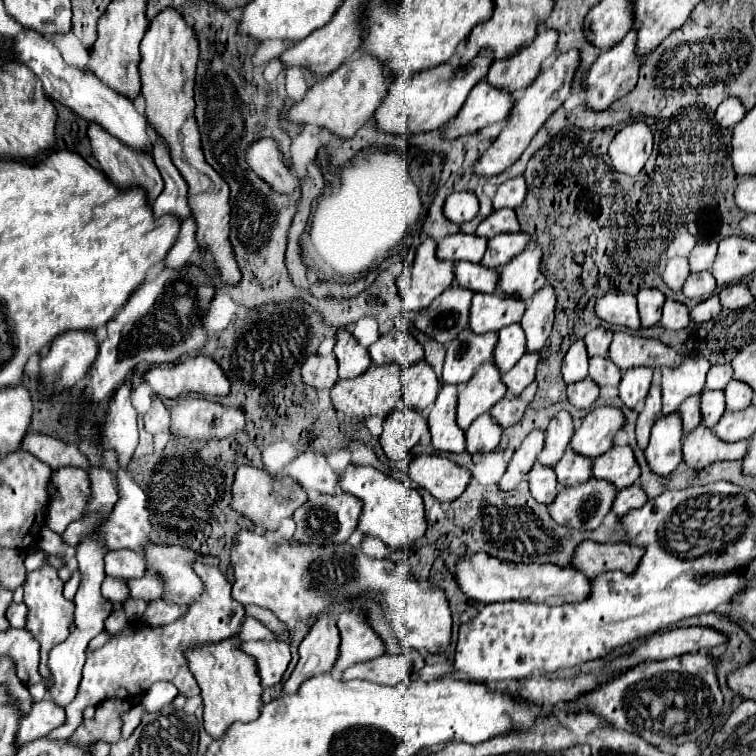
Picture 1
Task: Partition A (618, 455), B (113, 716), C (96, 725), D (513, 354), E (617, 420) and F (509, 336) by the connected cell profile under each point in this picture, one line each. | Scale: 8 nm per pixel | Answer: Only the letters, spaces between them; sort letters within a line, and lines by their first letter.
A
B C
D F
E

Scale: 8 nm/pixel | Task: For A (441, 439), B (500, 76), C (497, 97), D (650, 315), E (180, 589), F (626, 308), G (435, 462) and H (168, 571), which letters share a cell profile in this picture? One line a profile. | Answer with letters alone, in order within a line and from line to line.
A
B
C
D
E H
F
G

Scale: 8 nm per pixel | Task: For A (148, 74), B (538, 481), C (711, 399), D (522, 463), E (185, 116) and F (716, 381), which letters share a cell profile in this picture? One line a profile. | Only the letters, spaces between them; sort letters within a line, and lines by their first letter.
A E
B
C
D
F

